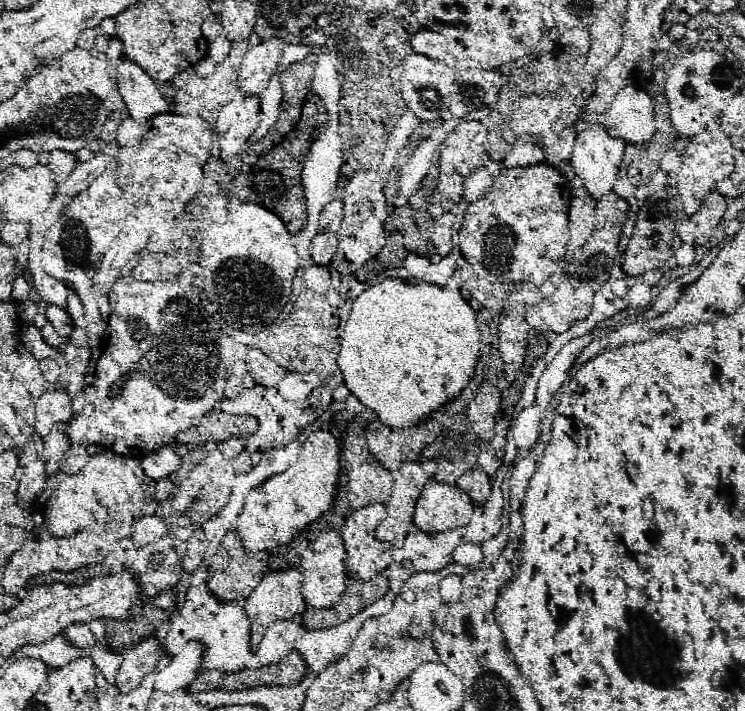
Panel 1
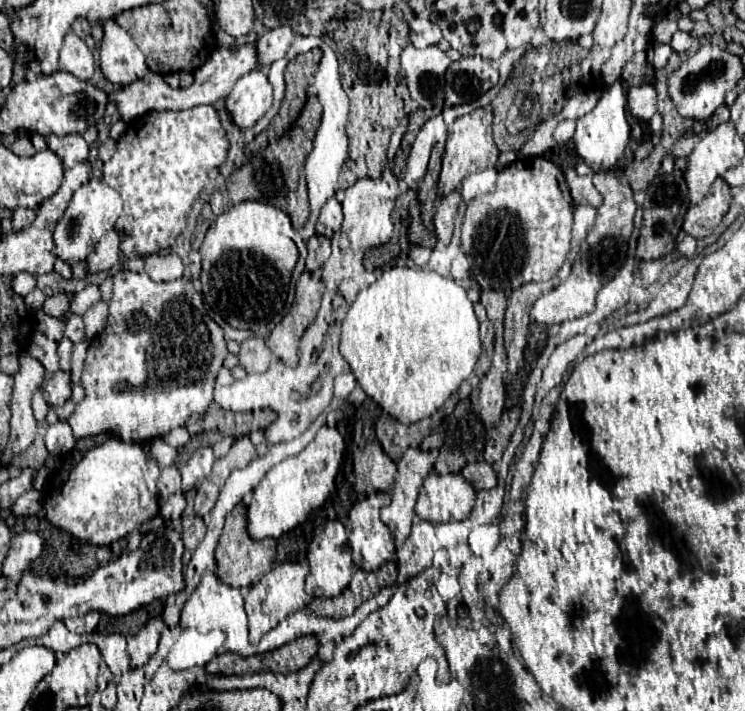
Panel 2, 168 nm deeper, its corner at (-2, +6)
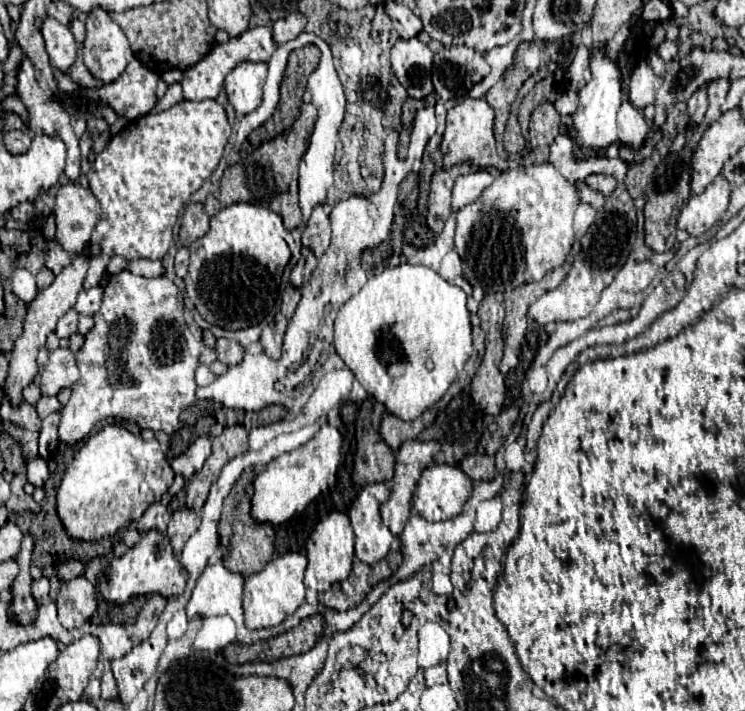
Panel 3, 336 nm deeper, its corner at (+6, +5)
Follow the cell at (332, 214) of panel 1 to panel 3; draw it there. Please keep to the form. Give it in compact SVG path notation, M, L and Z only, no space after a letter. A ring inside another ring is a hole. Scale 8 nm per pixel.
M316 206L310 220L308 220L308 226L302 234L302 244L306 248L310 248L316 258L320 258L324 254L324 250L328 248L330 244L330 220L328 220L328 212L324 206Z

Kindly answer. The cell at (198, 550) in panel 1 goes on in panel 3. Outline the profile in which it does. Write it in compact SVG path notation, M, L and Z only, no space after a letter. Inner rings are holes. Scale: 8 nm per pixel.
M182 508L182 510L176 510L176 512L170 514L166 536L168 536L176 554L184 548L186 540L198 530L198 526L200 526L200 518L194 510Z

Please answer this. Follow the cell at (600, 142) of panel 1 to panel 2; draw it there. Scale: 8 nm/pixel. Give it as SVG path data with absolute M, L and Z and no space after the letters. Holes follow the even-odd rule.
M616 81L608 91L604 91L598 105L588 115L578 119L578 127L574 133L574 149L594 171L610 171L624 155L628 139L630 123L626 119L626 95L620 81Z

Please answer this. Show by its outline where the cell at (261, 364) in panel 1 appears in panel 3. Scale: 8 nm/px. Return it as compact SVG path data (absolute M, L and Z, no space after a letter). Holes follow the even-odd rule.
M218 338L214 350L216 350L218 360L224 362L226 366L238 364L242 360L242 356L244 356L244 348L236 340L228 340L228 338Z

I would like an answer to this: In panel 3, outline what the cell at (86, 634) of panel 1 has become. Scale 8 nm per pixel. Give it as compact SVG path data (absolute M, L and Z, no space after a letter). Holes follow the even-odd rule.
M84 576L64 582L56 598L58 619L66 628L82 626L96 610L98 590Z

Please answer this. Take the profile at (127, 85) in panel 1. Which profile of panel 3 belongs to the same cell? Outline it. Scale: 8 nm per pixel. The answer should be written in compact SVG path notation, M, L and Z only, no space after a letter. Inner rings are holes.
M94 8L86 18L84 64L102 82L116 80L134 58L120 26L102 8Z

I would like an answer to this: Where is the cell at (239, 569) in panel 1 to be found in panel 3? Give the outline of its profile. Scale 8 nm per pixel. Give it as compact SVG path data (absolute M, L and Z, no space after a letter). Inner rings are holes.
M246 470L240 480L234 484L232 492L228 494L222 510L222 520L220 520L220 542L226 546L224 554L224 564L228 570L236 574L256 574L260 572L274 554L274 528L268 522L256 522L250 514L250 486L248 480L252 480L254 470Z

